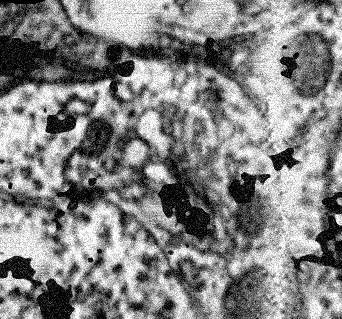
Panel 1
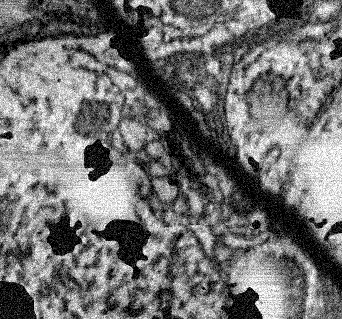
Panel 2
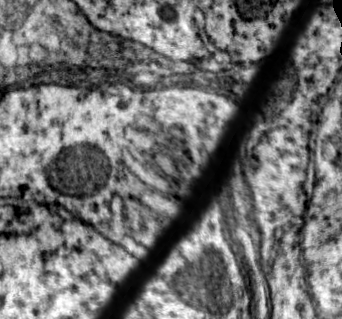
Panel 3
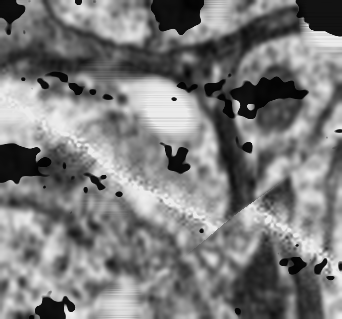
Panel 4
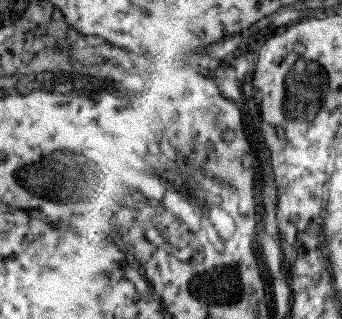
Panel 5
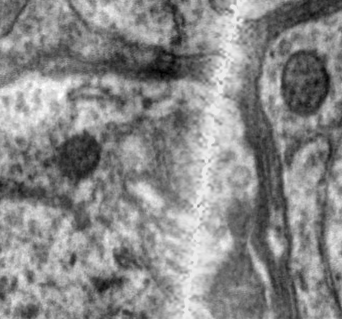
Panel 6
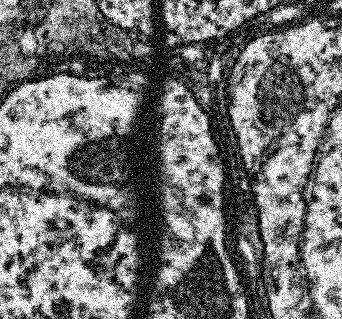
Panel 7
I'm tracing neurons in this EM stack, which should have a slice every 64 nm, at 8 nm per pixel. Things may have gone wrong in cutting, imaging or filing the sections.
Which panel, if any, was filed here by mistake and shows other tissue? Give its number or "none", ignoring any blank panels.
none

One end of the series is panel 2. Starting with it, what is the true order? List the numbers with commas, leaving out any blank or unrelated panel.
2, 1, 6, 4, 7, 3, 5

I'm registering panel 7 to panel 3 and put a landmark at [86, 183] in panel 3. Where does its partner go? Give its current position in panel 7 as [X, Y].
[117, 178]

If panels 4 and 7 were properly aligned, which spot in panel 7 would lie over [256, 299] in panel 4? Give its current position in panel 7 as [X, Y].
[207, 302]

